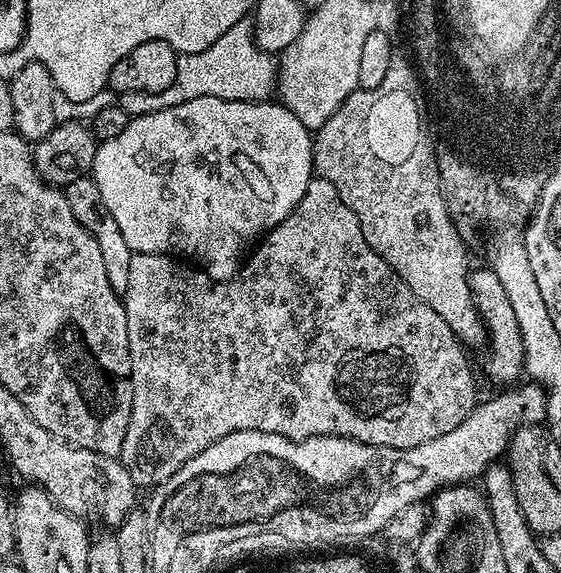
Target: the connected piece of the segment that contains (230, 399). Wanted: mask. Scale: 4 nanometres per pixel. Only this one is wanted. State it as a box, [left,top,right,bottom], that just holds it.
[118,179,477,490]

